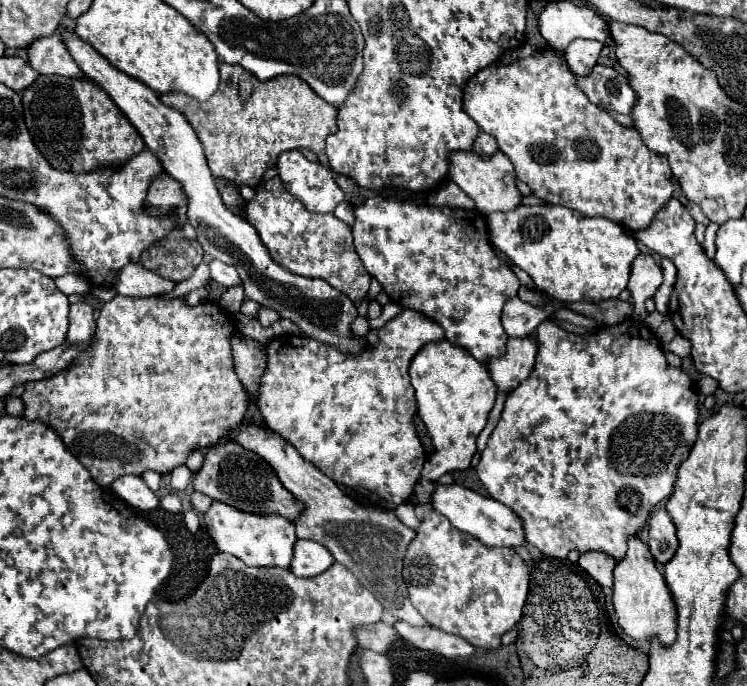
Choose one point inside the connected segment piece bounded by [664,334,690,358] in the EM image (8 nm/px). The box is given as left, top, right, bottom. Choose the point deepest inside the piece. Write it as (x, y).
(679, 345)

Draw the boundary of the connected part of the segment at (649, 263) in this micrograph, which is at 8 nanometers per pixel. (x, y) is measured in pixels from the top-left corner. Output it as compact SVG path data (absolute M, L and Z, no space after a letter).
M638 254L632 262L628 290L634 300L634 318L644 320L648 315L644 302L652 298L662 284L662 270L650 254Z

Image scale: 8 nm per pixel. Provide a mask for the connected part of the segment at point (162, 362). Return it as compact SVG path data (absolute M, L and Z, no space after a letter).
M116 294L110 302L106 302L100 310L98 316L98 328L96 328L96 338L90 344L90 348L86 348L86 352L82 352L68 368L60 370L58 374L38 380L38 382L26 382L26 390L22 394L24 400L24 418L26 420L42 420L46 422L50 428L54 428L66 448L80 458L80 462L90 470L92 478L100 484L100 486L110 486L116 478L124 476L124 474L136 474L140 476L146 470L154 470L158 474L168 474L172 472L172 468L186 464L186 458L194 452L194 450L206 450L214 444L218 444L220 440L228 438L228 432L232 428L236 428L236 424L242 422L246 410L248 410L248 394L244 392L236 372L234 372L234 360L232 360L232 332L234 328L228 326L220 326L216 324L214 316L206 310L208 306L200 304L200 306L188 306L184 302L184 298L164 298L164 296L122 296Z

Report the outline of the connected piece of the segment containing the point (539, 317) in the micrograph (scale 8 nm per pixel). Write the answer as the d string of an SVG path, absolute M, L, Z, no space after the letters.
M512 298L506 302L502 310L502 326L510 338L528 338L536 332L536 326L546 320L556 310L564 307L564 302L558 299L550 299L545 307L539 308L526 304L522 300Z

